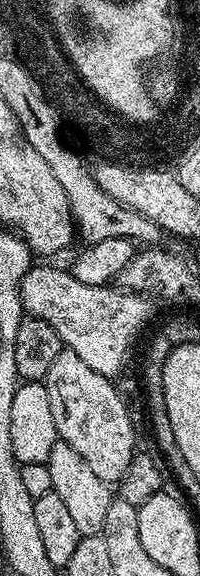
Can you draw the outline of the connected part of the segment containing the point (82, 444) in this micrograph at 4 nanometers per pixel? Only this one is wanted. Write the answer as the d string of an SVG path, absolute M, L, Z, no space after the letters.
M65 346L57 354L57 358L53 358L53 366L49 366L45 383L49 390L49 407L53 409L53 423L57 425L60 441L73 446L73 450L77 450L77 454L85 458L86 464L93 469L93 474L97 474L97 478L101 478L109 485L118 485L129 462L135 457L137 445L131 412L127 409L122 394L111 385L114 384L112 377L97 374L97 370L87 365L72 348Z

